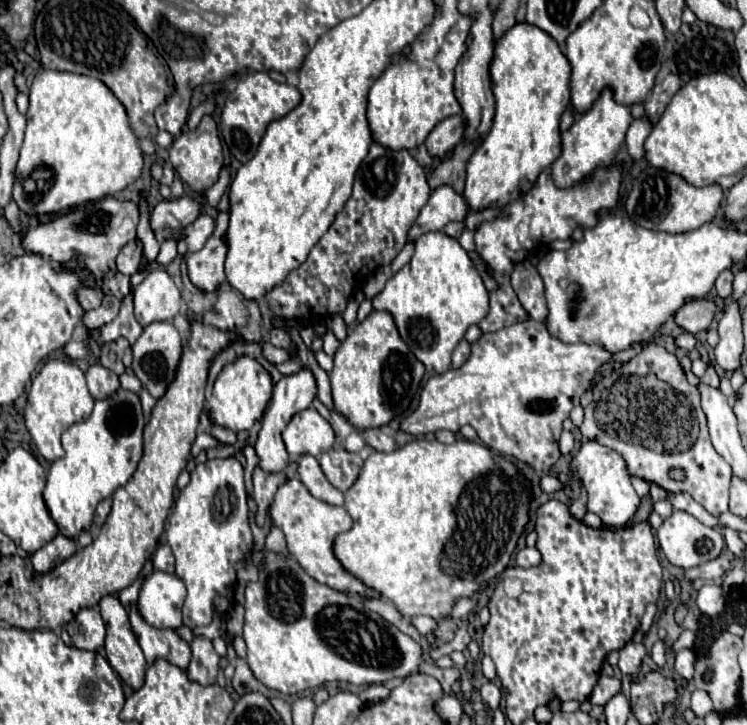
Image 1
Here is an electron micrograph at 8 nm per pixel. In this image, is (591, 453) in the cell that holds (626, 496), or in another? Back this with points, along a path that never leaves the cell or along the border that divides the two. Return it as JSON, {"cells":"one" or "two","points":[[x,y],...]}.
{"cells":"one","points":[[623,497],[604,482]]}

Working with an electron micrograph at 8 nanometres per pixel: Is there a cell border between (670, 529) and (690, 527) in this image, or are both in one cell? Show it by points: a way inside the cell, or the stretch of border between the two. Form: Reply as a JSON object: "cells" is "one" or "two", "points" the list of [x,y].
{"cells":"one","points":[[679,532]]}

